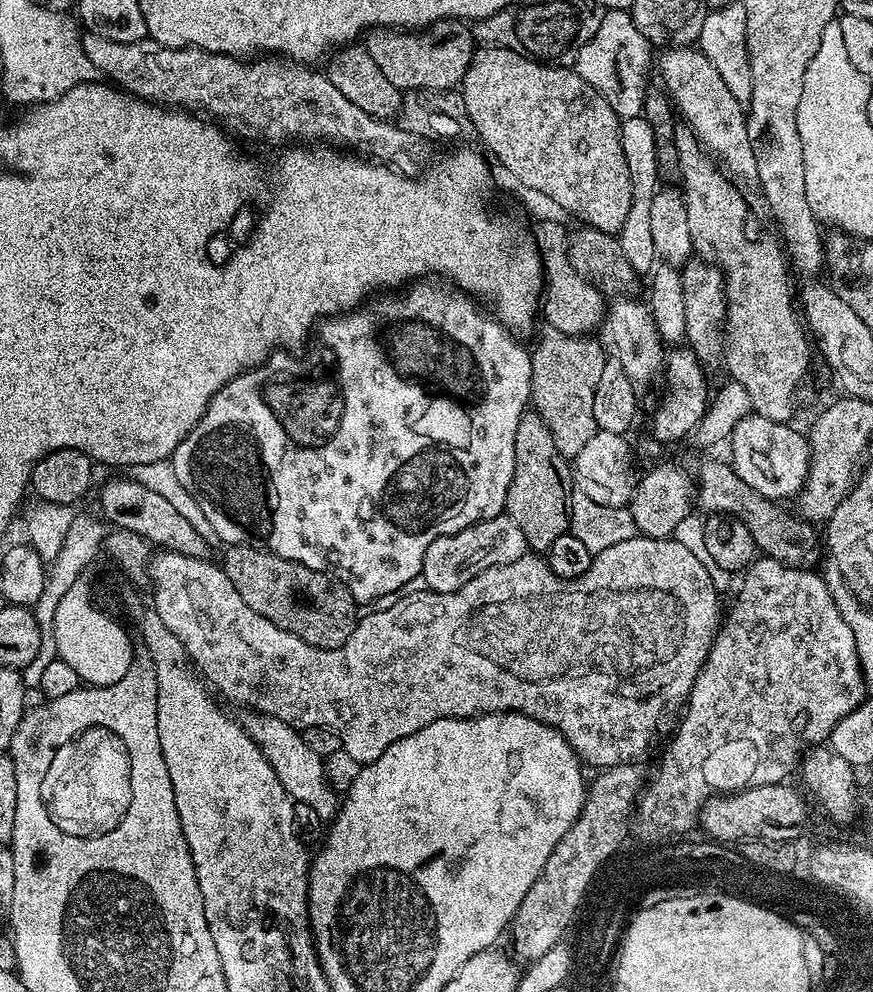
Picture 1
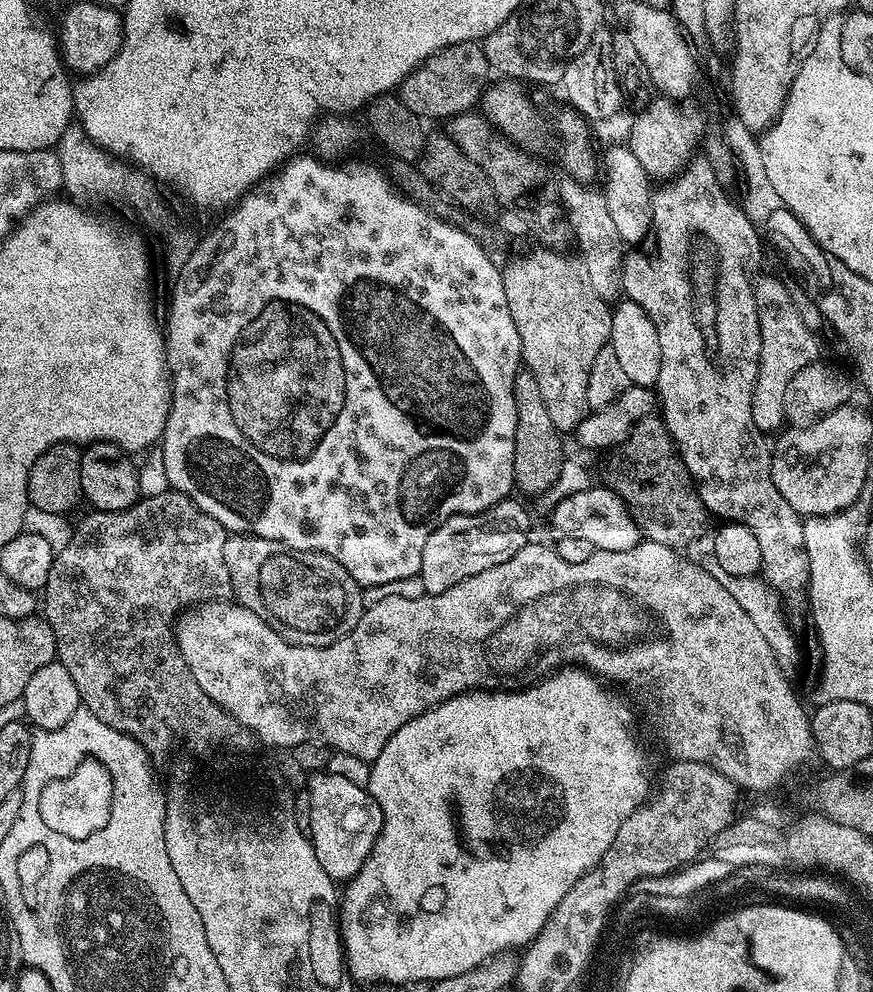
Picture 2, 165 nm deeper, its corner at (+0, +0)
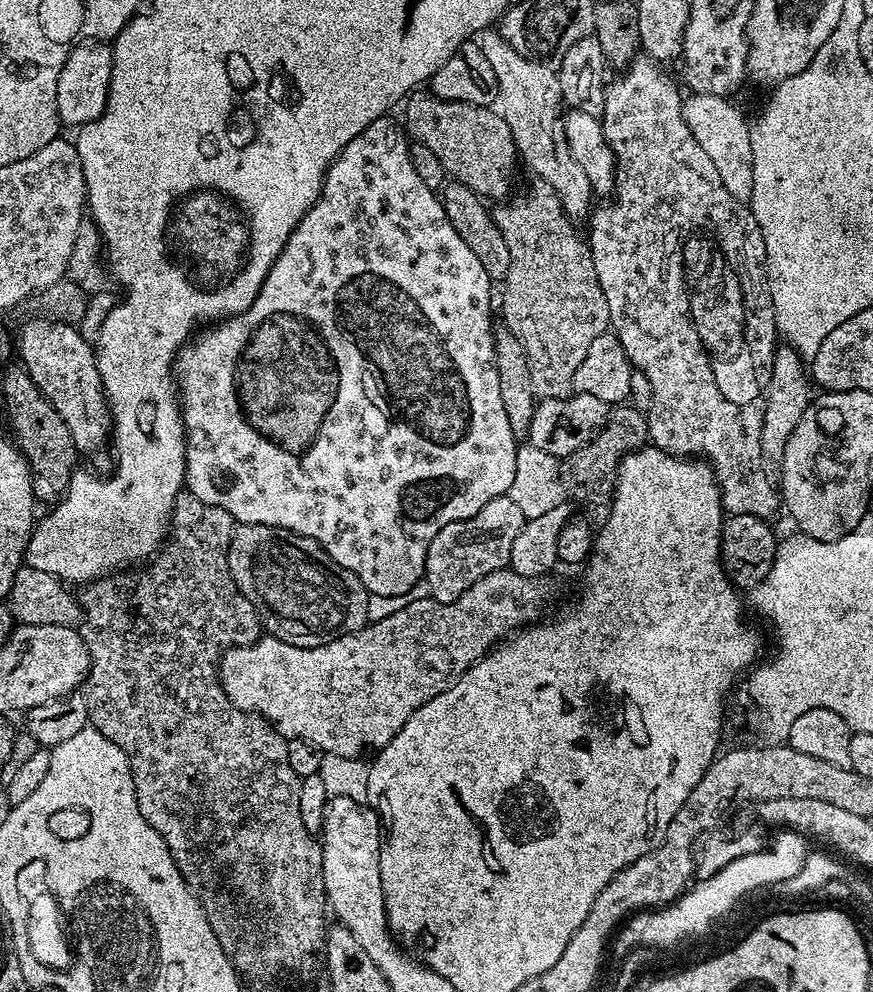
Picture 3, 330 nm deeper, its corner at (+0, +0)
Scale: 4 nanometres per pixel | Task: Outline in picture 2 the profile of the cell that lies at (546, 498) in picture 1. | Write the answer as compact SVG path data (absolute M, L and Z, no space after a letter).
M522 370L516 375L514 386L514 406L516 407L516 433L514 434L514 488L528 496L541 496L556 485L564 464L564 444L562 434L550 422L546 402L538 391L538 381L534 374Z

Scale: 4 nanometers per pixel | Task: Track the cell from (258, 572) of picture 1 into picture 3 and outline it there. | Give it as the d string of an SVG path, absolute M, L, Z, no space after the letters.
M242 524L233 527L232 541L230 542L230 550L228 551L228 569L238 586L238 590L252 603L254 610L260 616L263 631L282 642L290 642L290 646L302 646L303 648L322 646L326 642L334 642L346 634L357 632L359 628L369 623L368 597L370 594L364 589L362 582L358 582L358 578L354 574L350 574L350 570L338 566L338 562L334 562L334 558L330 558L330 554L326 554L326 550L322 550L322 546L318 542L314 542L305 536L294 534L285 528L275 528L274 526L266 526L265 524Z

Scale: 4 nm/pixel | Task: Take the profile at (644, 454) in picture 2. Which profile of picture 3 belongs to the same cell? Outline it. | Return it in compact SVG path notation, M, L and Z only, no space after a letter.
M616 406L608 413L604 429L586 446L560 460L560 481L565 493L576 500L596 500L600 492L611 493L620 459L649 443L648 418L643 411L631 406Z

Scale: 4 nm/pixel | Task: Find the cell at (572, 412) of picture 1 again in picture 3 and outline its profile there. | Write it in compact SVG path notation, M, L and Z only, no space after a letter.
M536 178L525 190L524 196L513 195L495 209L494 217L510 250L509 272L502 281L504 287L504 324L507 331L522 342L526 358L530 362L532 390L540 400L573 395L574 373L582 366L582 358L590 351L594 338L609 331L610 306L606 306L606 294L598 286L598 274L594 274L592 252L585 237L576 233L577 225L562 210L562 202L550 190L545 180Z

